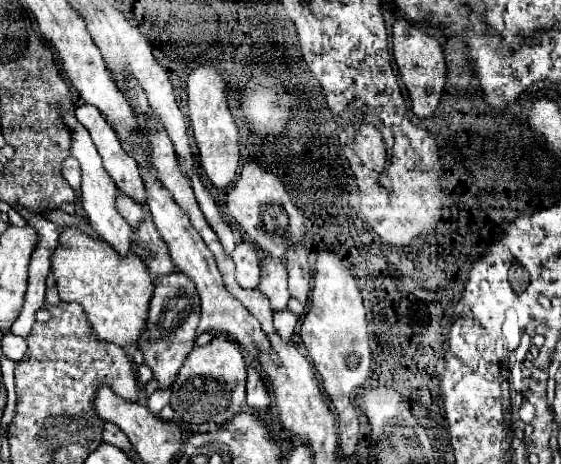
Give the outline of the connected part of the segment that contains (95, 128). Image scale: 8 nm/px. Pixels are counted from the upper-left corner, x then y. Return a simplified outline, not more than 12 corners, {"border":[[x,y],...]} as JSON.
{"border":[[91,105],[77,121],[103,159],[105,171],[131,199],[145,203],[137,161]]}

